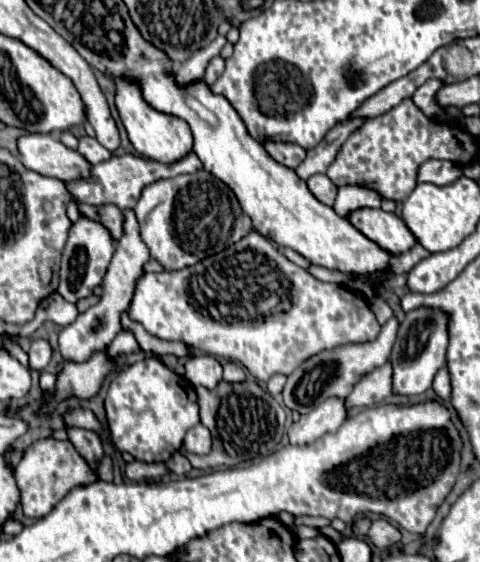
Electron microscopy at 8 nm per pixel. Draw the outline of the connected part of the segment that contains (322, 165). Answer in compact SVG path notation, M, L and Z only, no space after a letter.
M348 119L344 123L338 123L334 129L328 131L328 135L312 149L306 149L306 159L296 169L300 179L308 179L314 173L326 173L328 165L334 161L338 149L348 139L348 135L360 127L364 119Z

